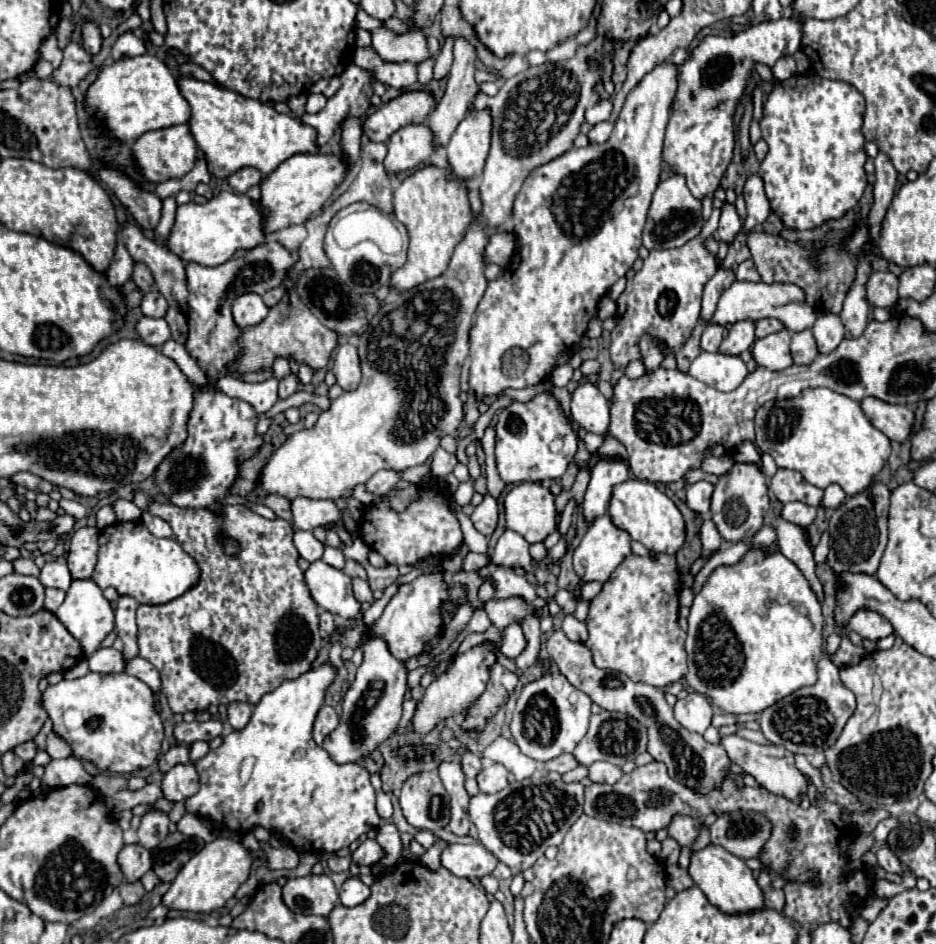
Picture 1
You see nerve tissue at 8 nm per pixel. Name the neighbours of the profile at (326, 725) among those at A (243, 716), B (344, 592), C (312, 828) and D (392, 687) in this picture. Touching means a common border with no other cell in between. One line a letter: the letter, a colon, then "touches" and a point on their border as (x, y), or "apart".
A: apart
B: apart
C: touches (312, 728)
D: touches (331, 731)

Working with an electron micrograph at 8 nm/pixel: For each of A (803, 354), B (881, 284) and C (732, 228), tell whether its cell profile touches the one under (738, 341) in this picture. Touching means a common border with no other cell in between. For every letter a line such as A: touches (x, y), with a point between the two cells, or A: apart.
A: apart
B: apart
C: apart

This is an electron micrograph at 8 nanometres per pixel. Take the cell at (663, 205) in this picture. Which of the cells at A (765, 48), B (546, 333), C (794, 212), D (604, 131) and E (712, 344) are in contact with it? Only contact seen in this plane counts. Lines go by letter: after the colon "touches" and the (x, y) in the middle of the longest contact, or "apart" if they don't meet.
A: touches (687, 185)
B: touches (648, 210)
C: apart
D: apart
E: apart

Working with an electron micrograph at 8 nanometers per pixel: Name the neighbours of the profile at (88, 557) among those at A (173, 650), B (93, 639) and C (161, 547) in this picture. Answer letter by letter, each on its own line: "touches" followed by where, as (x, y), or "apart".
A: apart
B: touches (81, 579)
C: touches (97, 554)

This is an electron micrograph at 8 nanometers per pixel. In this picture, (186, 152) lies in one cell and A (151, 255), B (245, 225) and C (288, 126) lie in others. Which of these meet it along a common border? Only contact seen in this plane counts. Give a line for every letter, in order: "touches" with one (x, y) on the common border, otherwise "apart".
A: apart
B: apart
C: touches (192, 136)

